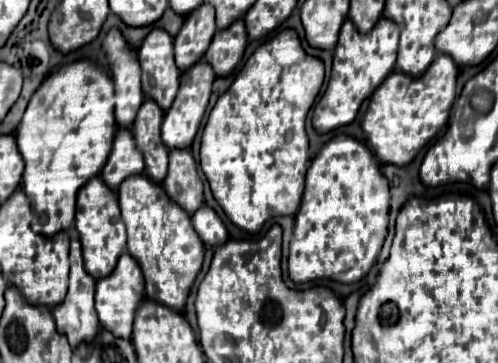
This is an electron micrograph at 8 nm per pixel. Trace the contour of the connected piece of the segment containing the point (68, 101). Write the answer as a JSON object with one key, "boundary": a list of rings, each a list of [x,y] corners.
{"boundary":[[[76,61],[60,67],[50,73],[38,91],[32,95],[24,117],[16,129],[18,149],[24,157],[24,177],[22,191],[32,203],[36,217],[32,217],[32,231],[40,235],[54,235],[58,231],[70,229],[74,223],[76,211],[76,191],[92,177],[96,177],[106,163],[106,155],[110,155],[110,143],[114,139],[114,131],[118,131],[118,123],[114,119],[114,83],[110,75],[96,63]]]}

